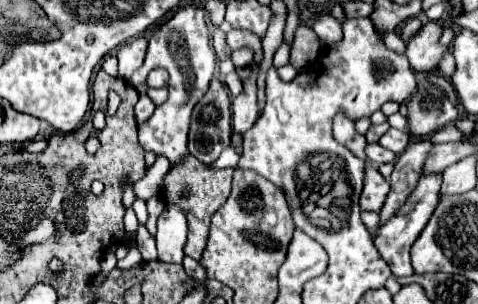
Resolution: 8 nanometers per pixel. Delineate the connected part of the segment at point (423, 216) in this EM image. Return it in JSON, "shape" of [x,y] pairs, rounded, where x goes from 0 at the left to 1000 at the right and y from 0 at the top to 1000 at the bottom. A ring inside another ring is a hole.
{"shape":[[[900,566],[895,579],[887,572],[879,586],[879,605],[870,612],[870,625],[862,632],[862,651],[854,651],[849,678],[837,684],[837,697],[820,724],[812,724],[812,737],[803,737],[791,757],[791,770],[782,783],[782,809],[799,836],[799,849],[808,855],[808,868],[816,875],[824,908],[862,908],[866,901],[866,882],[862,882],[862,862],[858,862],[858,816],[870,796],[870,783],[879,776],[879,763],[887,757],[887,743],[895,737],[912,678],[916,678],[921,605],[925,605],[925,572],[921,566]]]}

